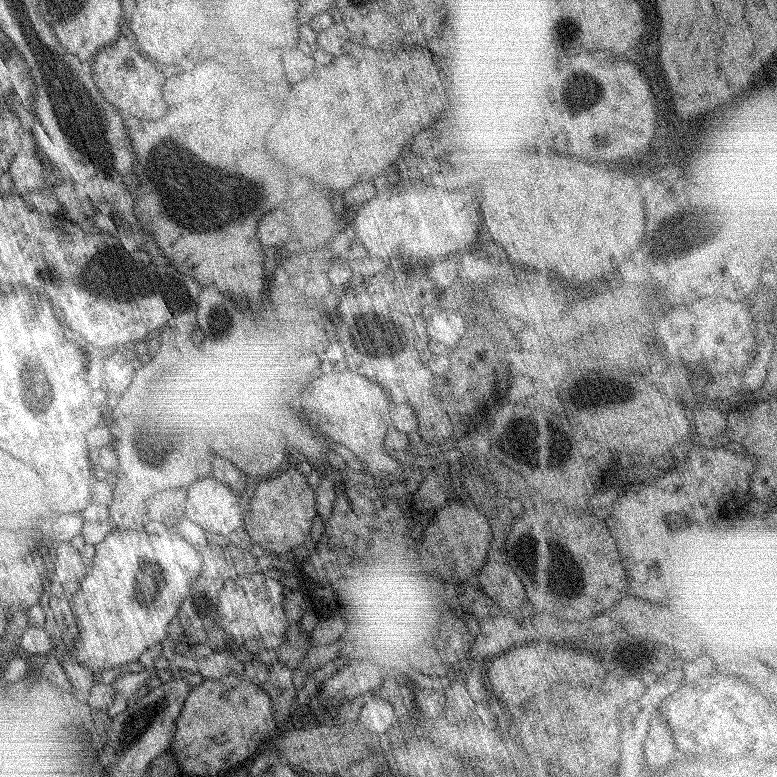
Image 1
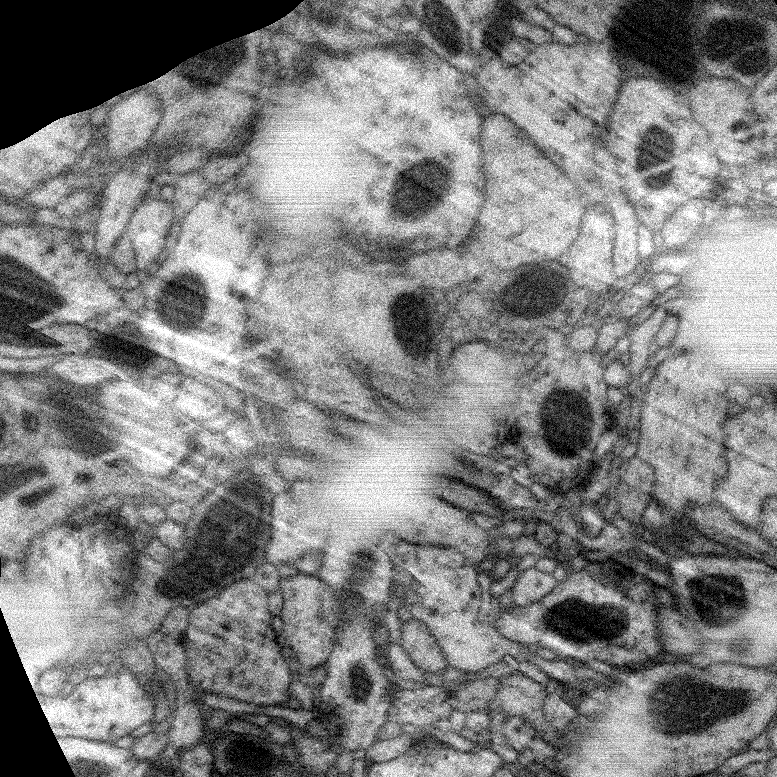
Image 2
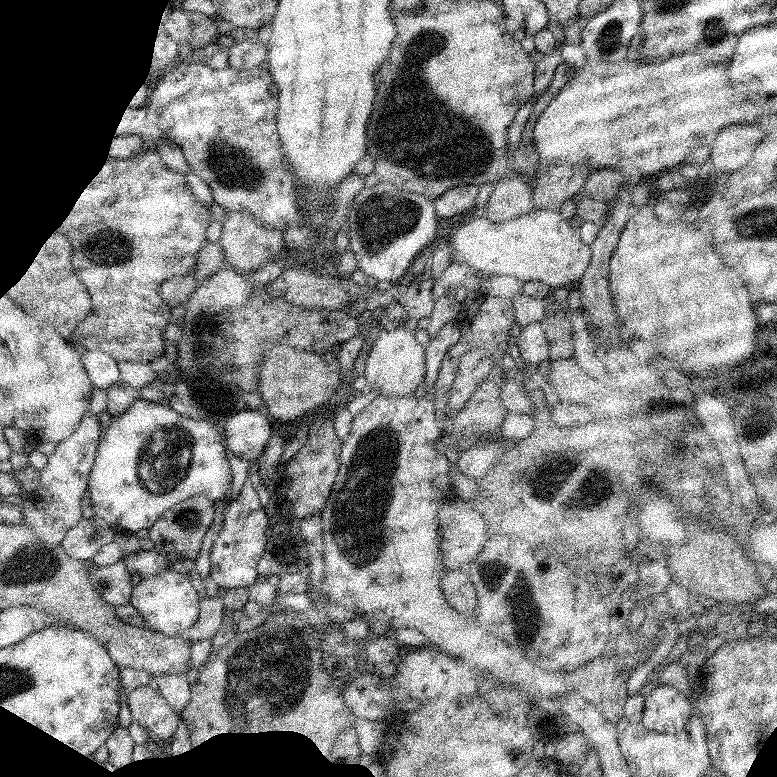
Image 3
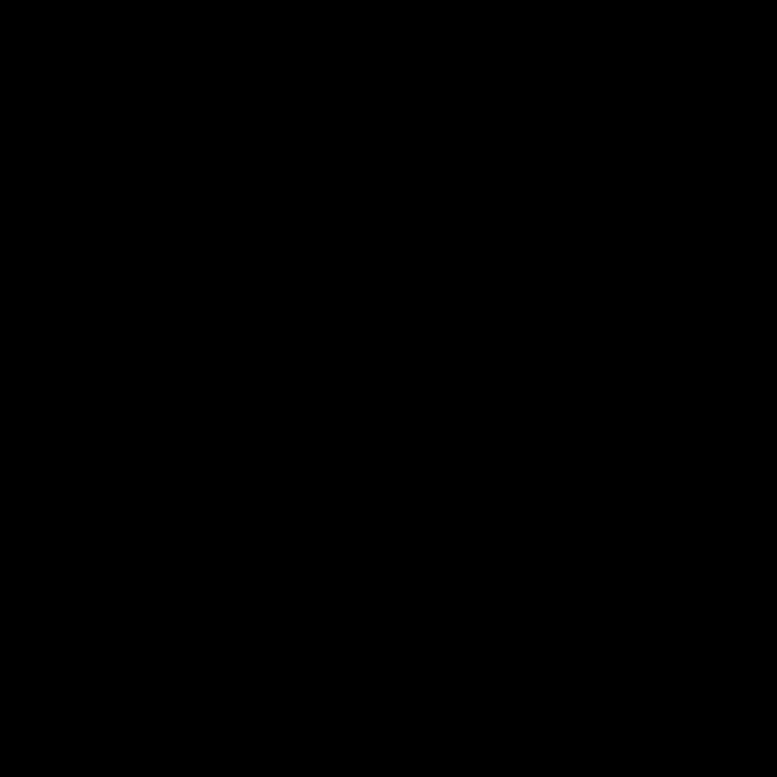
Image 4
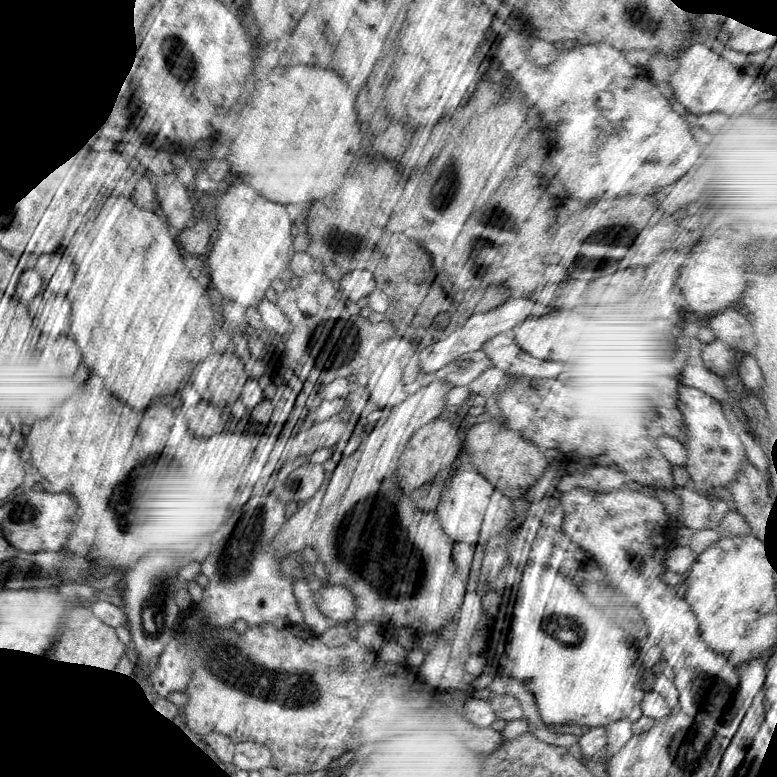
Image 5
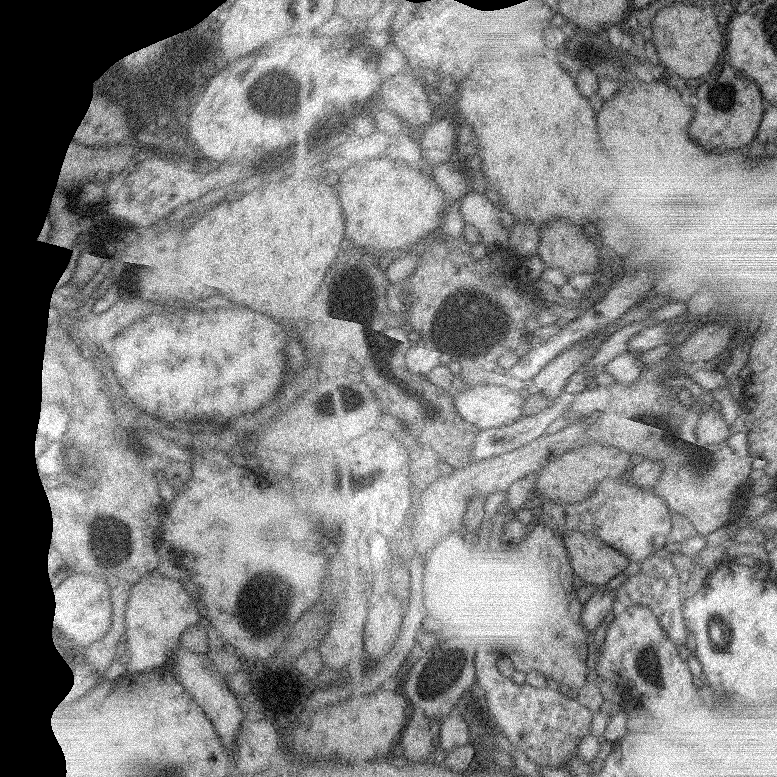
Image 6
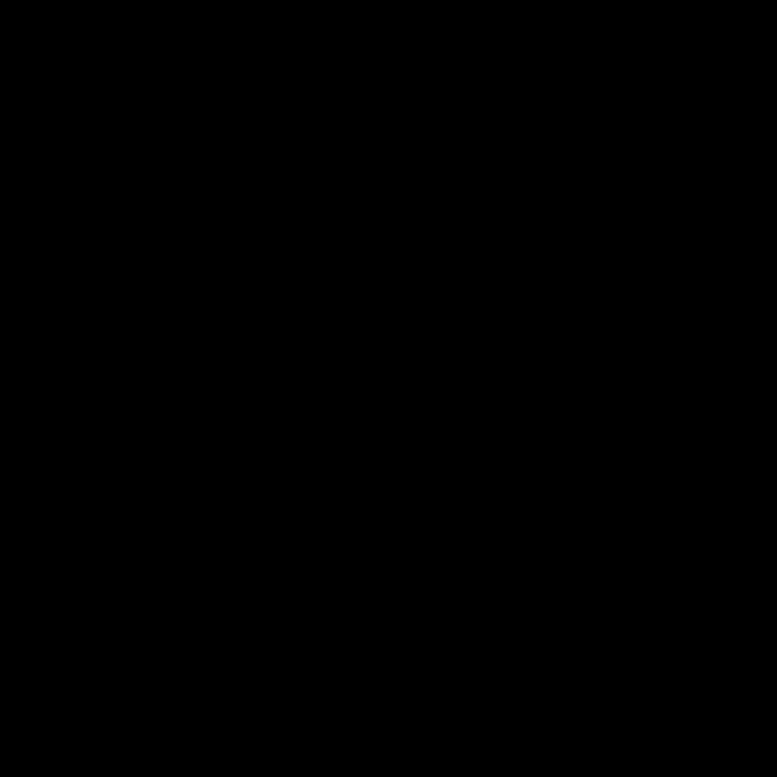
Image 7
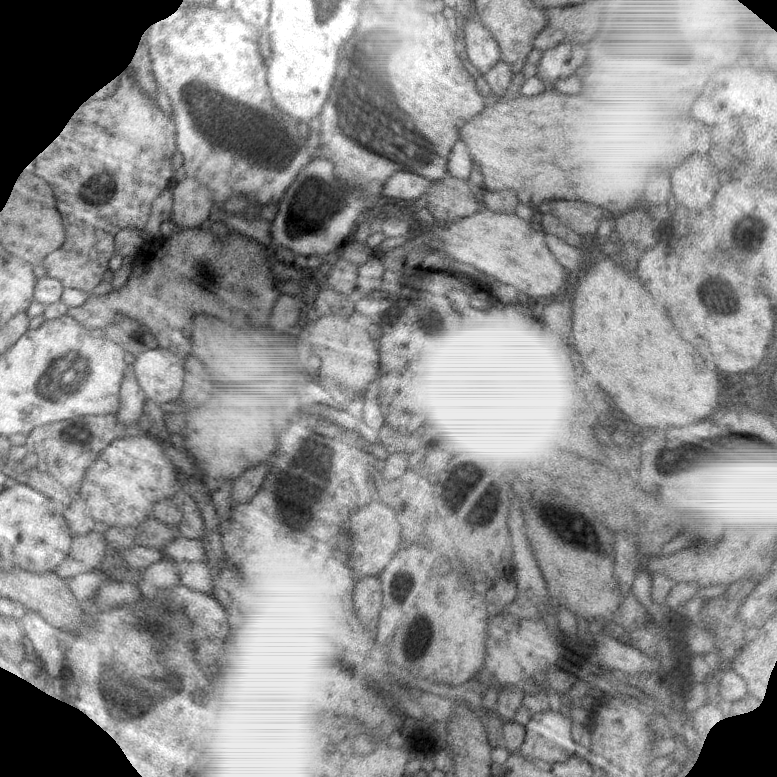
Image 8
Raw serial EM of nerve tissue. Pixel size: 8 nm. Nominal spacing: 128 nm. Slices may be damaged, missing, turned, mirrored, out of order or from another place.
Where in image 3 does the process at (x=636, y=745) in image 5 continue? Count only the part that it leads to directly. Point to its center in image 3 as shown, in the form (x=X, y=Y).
(x=3, y=566)

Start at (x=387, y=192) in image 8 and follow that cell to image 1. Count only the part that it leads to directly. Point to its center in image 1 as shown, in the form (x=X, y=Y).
(x=272, y=229)

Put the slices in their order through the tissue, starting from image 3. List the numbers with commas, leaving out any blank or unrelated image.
3, 8, 1, 5, 6, 2

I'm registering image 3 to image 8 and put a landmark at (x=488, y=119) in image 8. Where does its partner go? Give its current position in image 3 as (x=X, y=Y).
(x=540, y=96)

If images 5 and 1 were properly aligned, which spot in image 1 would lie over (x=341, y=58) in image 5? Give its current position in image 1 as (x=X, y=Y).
(x=663, y=245)

